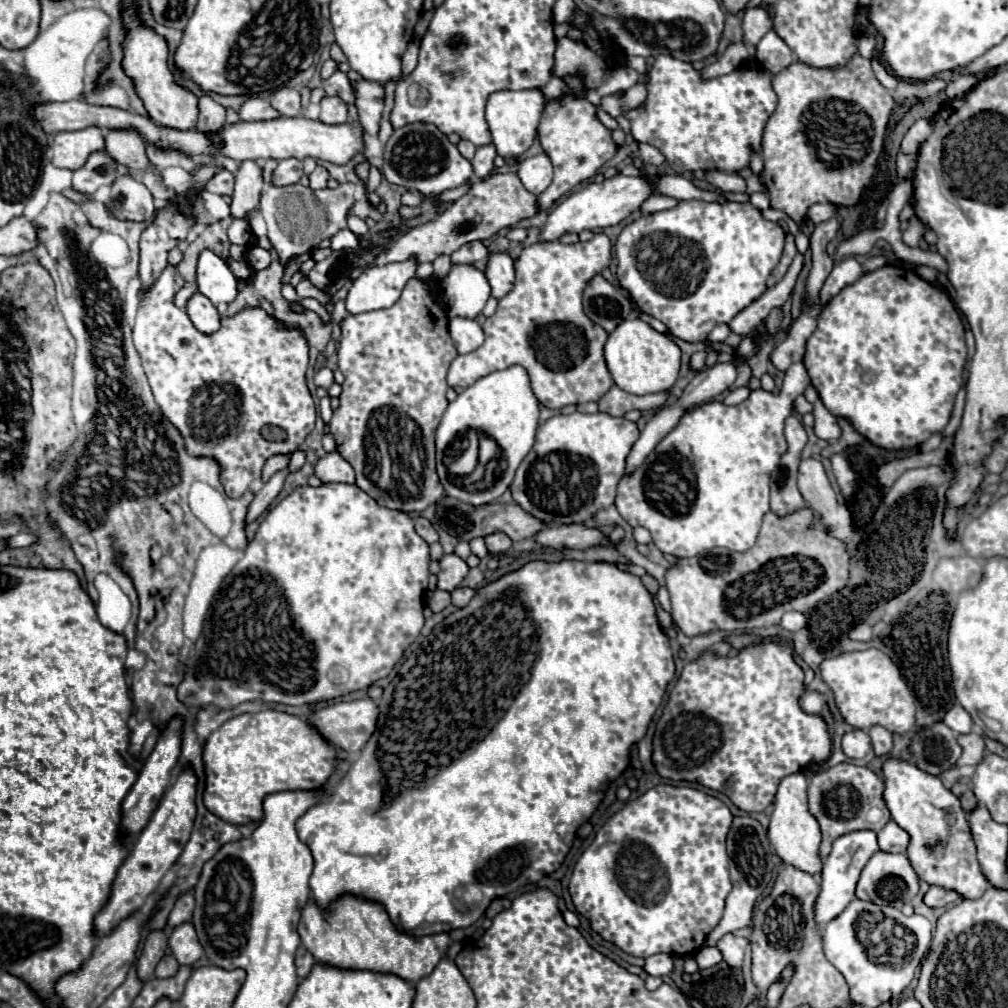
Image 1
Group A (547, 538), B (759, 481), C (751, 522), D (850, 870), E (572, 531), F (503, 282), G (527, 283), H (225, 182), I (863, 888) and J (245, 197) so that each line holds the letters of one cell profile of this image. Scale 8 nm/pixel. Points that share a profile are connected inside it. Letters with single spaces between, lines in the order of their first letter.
A E
B C
D
F
G
H
I
J

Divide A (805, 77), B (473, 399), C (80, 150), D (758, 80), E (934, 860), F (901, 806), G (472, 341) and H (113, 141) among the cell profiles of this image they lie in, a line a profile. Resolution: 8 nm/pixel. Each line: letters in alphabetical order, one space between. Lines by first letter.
A
B
C
D
E F
G
H

